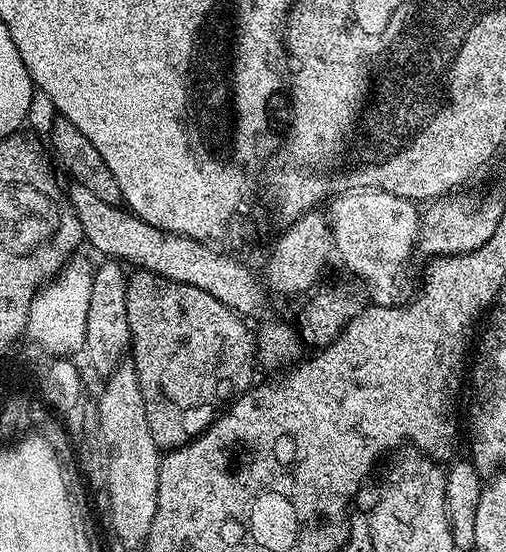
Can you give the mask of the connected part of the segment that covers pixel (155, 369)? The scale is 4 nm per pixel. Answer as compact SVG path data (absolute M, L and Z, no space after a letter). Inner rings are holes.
M134 270L128 276L126 285L126 313L132 335L131 362L139 377L147 409L147 425L153 423L151 431L157 431L157 439L161 439L165 431L173 435L173 431L177 431L177 419L181 419L181 411L185 411L185 407L193 407L193 403L205 395L205 391L201 391L201 375L205 375L205 371L201 371L201 347L209 351L209 363L213 363L209 371L213 371L213 375L221 371L221 359L225 359L225 375L229 381L241 379L253 371L253 358L258 358L259 343L254 332L253 335L249 332L246 320L223 305L223 301L211 297L211 293L195 289L195 285L164 279L150 271Z

